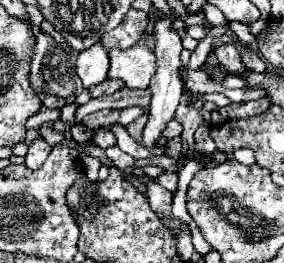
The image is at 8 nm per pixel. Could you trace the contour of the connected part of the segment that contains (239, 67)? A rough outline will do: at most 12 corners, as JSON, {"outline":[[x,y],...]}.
{"outline":[[234,45],[216,49],[220,65],[232,77],[244,77],[246,67]]}

